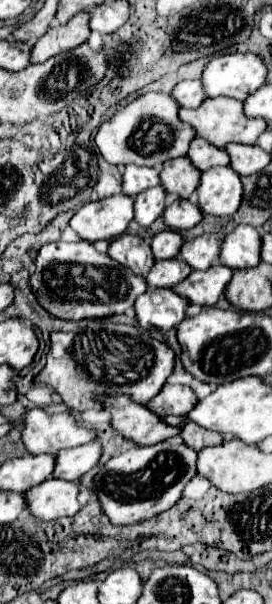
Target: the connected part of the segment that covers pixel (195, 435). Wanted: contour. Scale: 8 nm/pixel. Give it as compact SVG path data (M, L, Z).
M187 421L181 427L181 437L195 451L201 451L207 445L219 445L223 441L221 433L217 433L217 431L205 431L205 429L201 429L201 425L197 425L193 421Z

